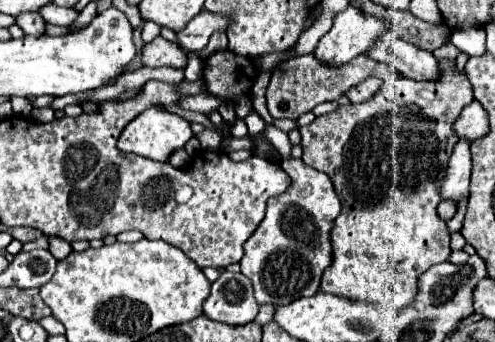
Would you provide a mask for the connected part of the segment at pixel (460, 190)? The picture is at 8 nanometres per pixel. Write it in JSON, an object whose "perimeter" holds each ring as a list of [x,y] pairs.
{"perimeter":[[[460,141],[456,143],[448,159],[446,175],[438,185],[438,193],[444,201],[452,201],[454,205],[460,205],[460,201],[468,199],[470,195],[468,183],[470,183],[470,143]]]}

